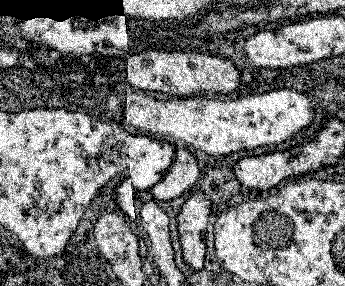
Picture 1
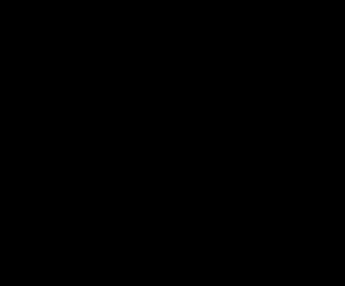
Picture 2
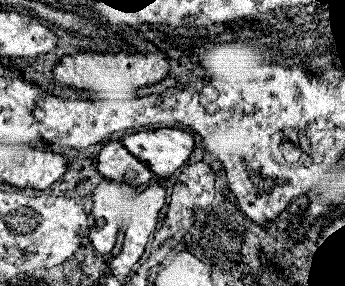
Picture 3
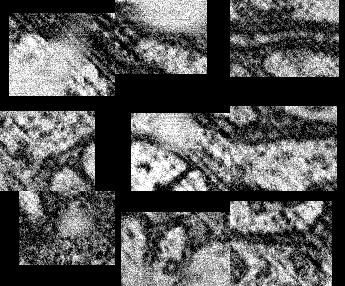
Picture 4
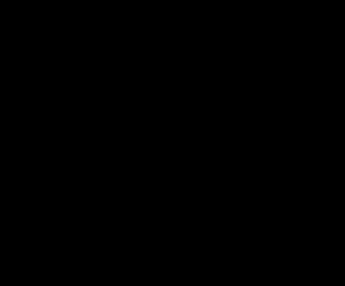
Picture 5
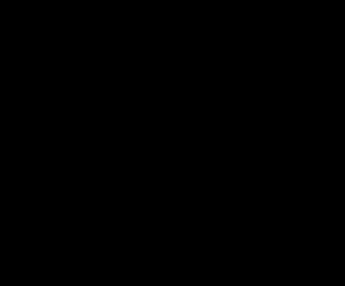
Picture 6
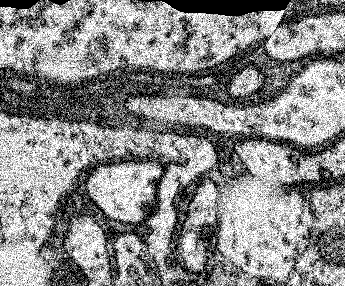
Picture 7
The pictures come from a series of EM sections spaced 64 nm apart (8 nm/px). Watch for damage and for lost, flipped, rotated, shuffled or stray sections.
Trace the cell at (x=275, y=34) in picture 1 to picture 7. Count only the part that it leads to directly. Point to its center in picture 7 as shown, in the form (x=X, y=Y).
(x=290, y=39)

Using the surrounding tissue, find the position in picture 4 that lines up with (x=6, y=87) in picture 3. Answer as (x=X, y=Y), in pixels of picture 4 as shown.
(x=291, y=146)

